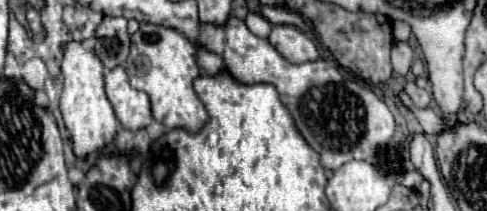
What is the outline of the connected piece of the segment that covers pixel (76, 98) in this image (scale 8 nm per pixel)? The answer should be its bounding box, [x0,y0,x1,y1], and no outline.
[61,41,119,157]

